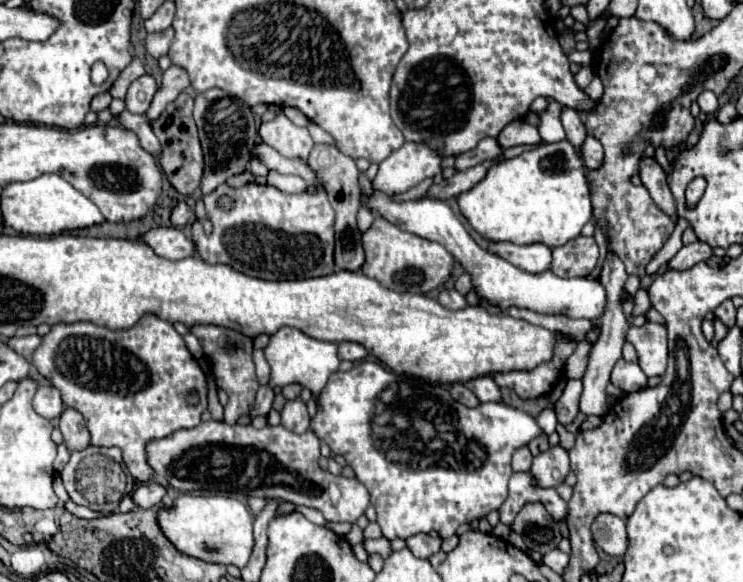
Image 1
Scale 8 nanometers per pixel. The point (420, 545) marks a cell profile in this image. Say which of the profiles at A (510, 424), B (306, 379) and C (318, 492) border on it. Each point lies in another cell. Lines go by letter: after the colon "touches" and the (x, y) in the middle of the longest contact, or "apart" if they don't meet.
A: touches (417, 533)
B: apart
C: apart

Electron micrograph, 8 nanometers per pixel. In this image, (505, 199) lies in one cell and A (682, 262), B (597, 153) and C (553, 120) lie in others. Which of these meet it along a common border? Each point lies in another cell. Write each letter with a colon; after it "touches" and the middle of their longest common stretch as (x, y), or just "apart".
A: apart
B: touches (583, 163)
C: touches (555, 141)

